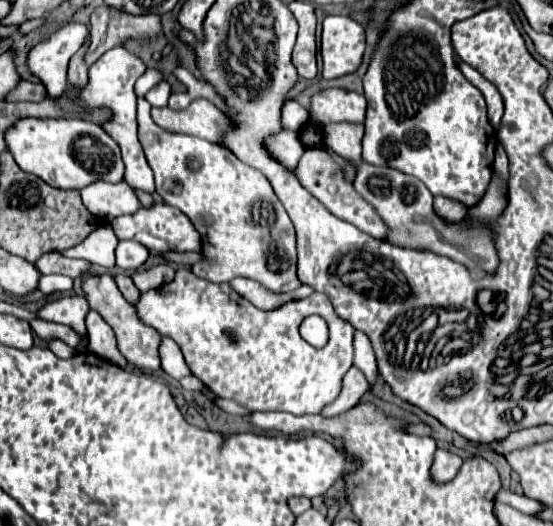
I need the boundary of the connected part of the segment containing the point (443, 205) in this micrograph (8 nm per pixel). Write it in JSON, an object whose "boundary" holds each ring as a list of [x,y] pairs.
{"boundary":[[[443,196],[435,198],[433,210],[437,212],[437,216],[441,216],[443,220],[449,220],[449,222],[459,222],[467,214],[467,208],[461,202],[455,202],[455,200],[449,200]]]}

